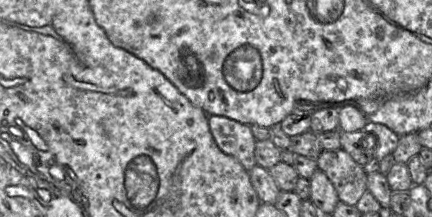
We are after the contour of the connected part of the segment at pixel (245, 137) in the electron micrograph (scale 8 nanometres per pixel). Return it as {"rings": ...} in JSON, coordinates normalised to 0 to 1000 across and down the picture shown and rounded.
{"rings":[[[507,530],[481,539],[486,608],[509,691],[539,719],[576,788],[595,751],[590,641],[576,576]]]}

